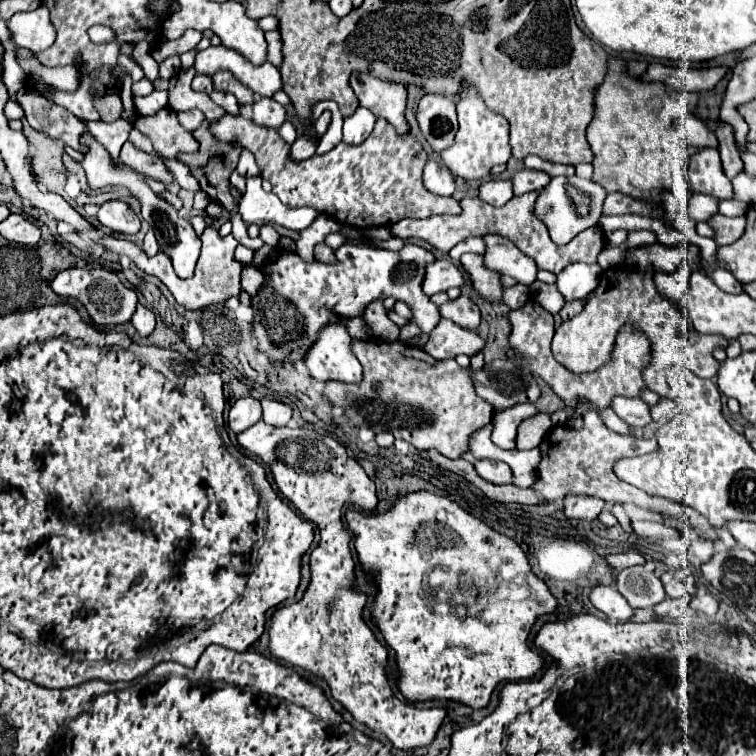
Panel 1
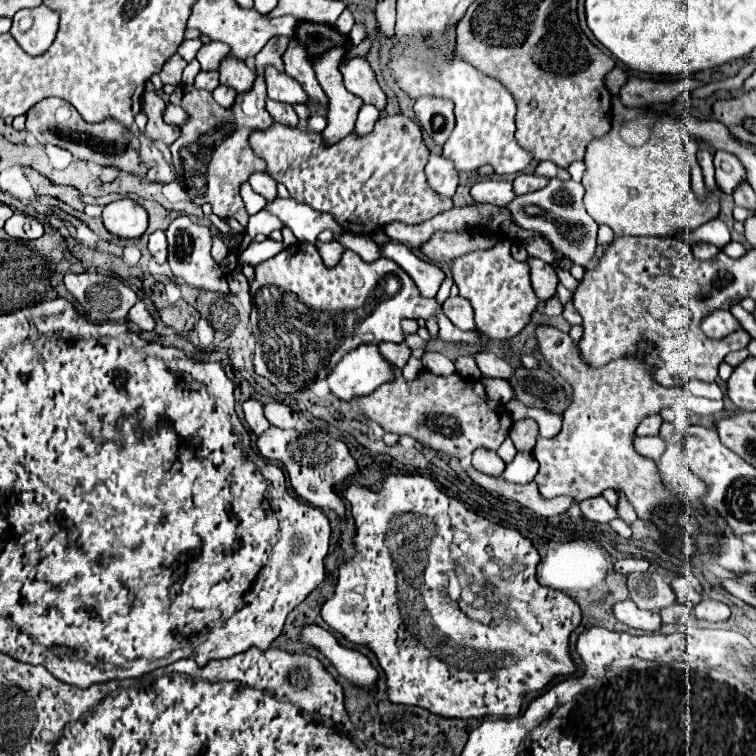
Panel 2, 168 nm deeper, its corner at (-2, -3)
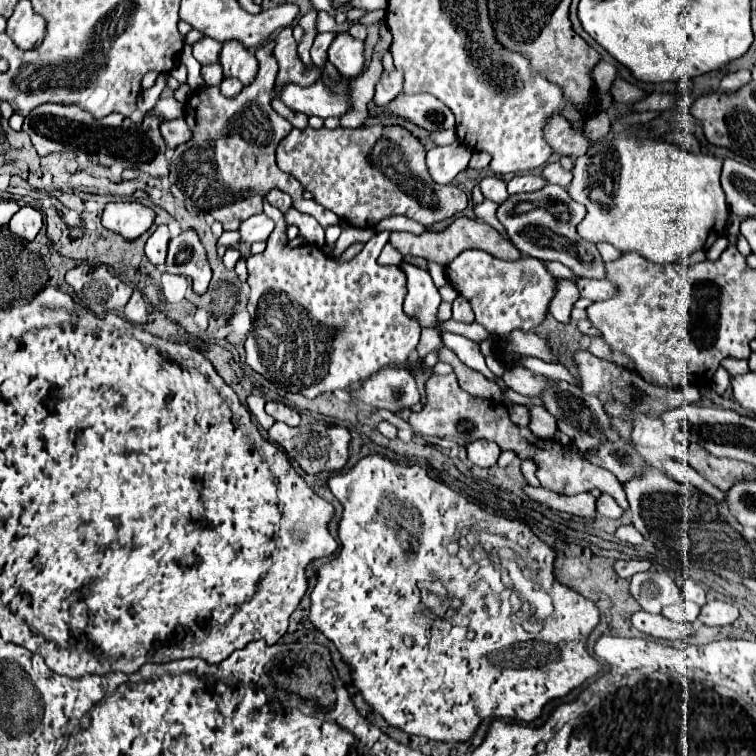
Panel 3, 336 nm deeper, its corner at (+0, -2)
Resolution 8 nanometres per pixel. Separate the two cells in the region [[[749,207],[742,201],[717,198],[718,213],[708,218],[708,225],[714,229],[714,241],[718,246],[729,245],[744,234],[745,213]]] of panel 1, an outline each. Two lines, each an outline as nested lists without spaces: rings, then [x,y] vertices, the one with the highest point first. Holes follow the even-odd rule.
[[[717,198],[717,209],[719,213],[726,215],[726,217],[745,216],[747,207],[749,207],[749,204],[742,201]]]
[[[716,213],[708,218],[708,225],[714,229],[714,241],[718,246],[729,245],[744,234],[746,228],[745,216],[726,217],[722,213]]]

